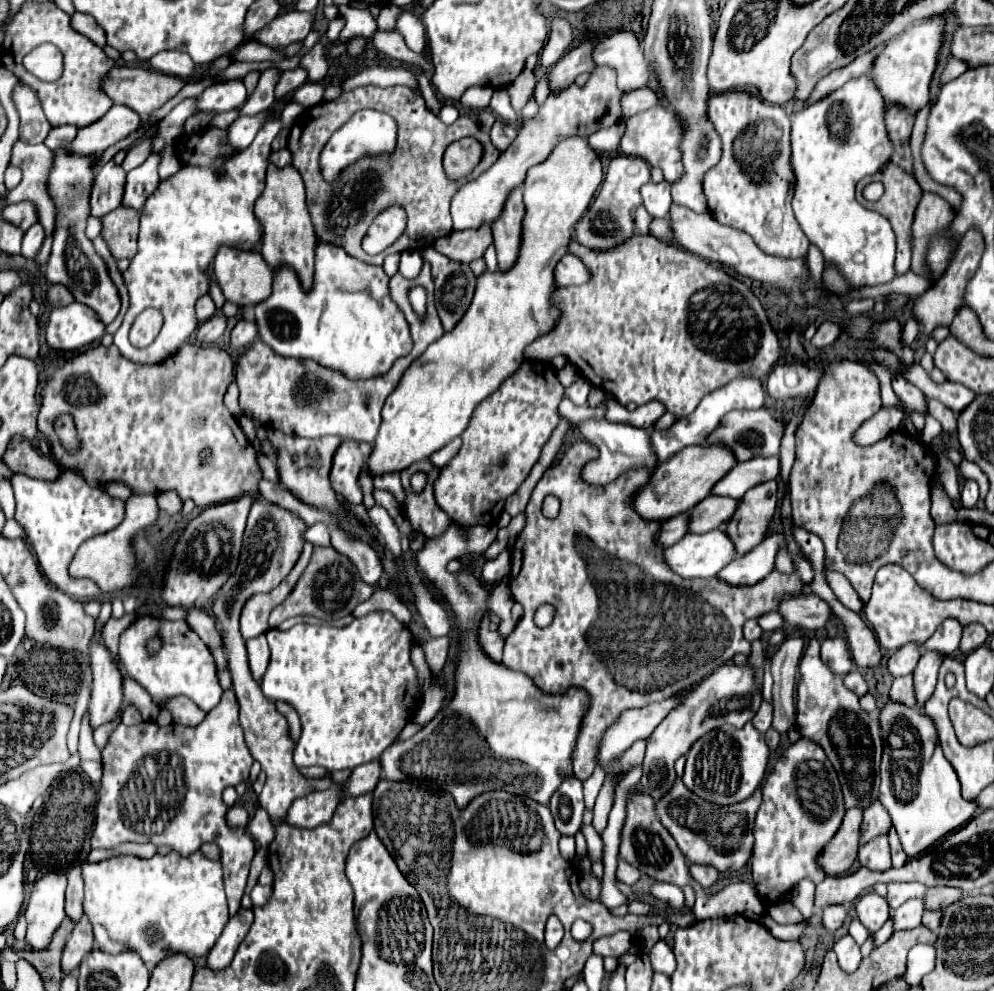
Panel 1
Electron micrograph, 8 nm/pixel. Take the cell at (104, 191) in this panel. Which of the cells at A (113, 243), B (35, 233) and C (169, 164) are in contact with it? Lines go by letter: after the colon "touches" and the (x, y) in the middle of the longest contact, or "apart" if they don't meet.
A: touches (110, 211)
B: apart
C: apart

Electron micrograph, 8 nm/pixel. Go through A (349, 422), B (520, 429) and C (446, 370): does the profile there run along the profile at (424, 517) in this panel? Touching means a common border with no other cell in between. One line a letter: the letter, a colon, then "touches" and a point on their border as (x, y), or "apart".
A: apart
B: touches (437, 502)
C: touches (412, 463)

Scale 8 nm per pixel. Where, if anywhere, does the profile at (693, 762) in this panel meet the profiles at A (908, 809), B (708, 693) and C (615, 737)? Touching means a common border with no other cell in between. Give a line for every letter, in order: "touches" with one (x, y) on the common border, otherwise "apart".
A: apart
B: touches (715, 728)
C: apart

